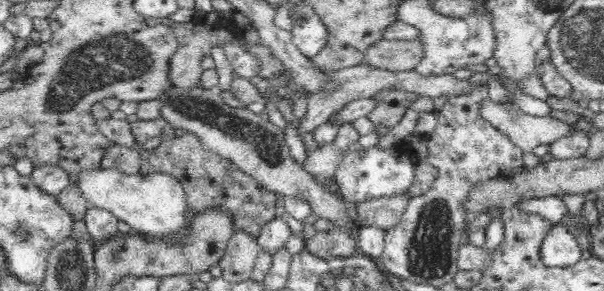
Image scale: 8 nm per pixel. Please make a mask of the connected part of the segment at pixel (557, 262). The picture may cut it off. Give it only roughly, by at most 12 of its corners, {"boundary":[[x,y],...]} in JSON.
{"boundary":[[562,222],[552,225],[539,246],[548,267],[573,265],[583,255]]}

